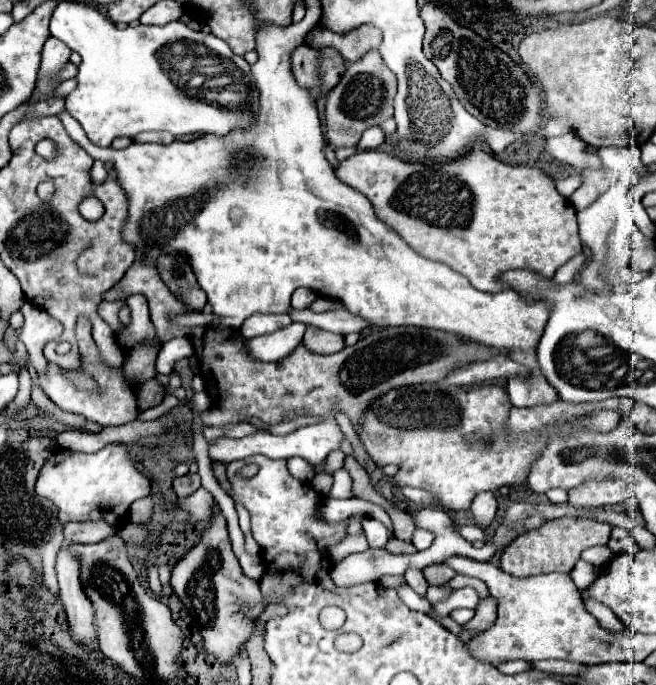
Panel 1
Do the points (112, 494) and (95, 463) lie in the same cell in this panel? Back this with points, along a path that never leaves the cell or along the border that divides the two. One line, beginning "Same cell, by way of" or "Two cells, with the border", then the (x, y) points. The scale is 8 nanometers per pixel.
Same cell, by way of (107, 476)

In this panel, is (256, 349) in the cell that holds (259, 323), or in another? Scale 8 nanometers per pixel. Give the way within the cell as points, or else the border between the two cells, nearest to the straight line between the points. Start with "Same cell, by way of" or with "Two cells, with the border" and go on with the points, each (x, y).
Two cells, with the border (245, 339), (277, 332), (282, 328), (286, 328), (286, 326), (290, 326), (290, 324), (293, 323), (294, 319)

